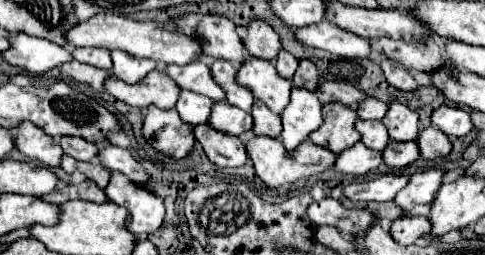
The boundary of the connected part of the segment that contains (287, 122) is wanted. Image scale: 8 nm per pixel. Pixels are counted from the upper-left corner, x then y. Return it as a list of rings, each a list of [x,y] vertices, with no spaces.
[[[294,86],[290,92],[290,102],[284,108],[282,116],[282,134],[280,140],[286,146],[286,150],[294,150],[300,142],[308,138],[308,134],[322,124],[322,104],[318,102],[316,94]]]

